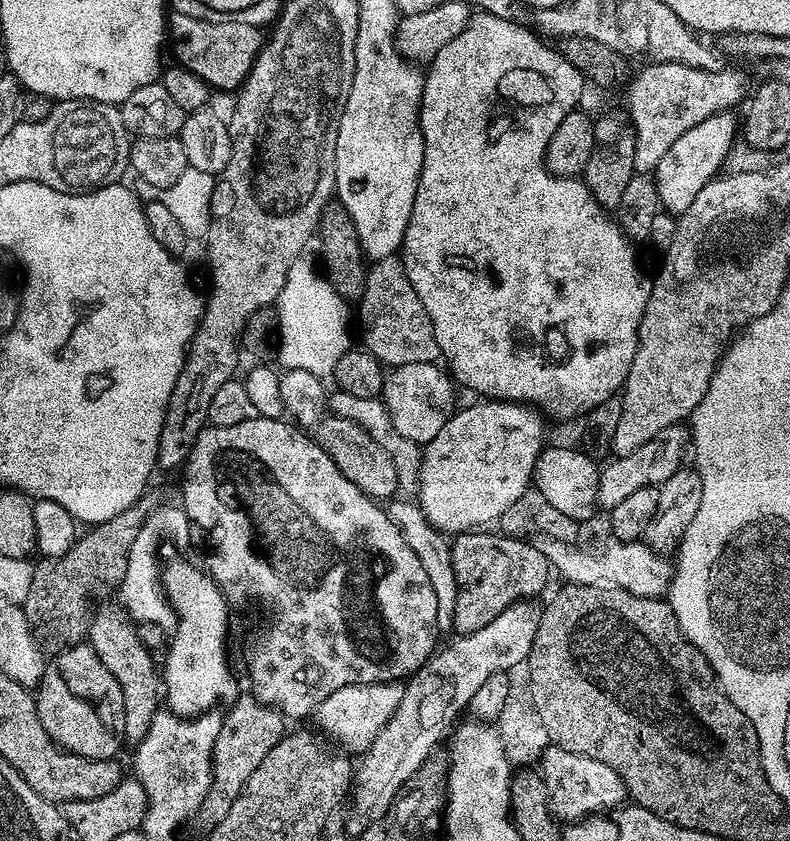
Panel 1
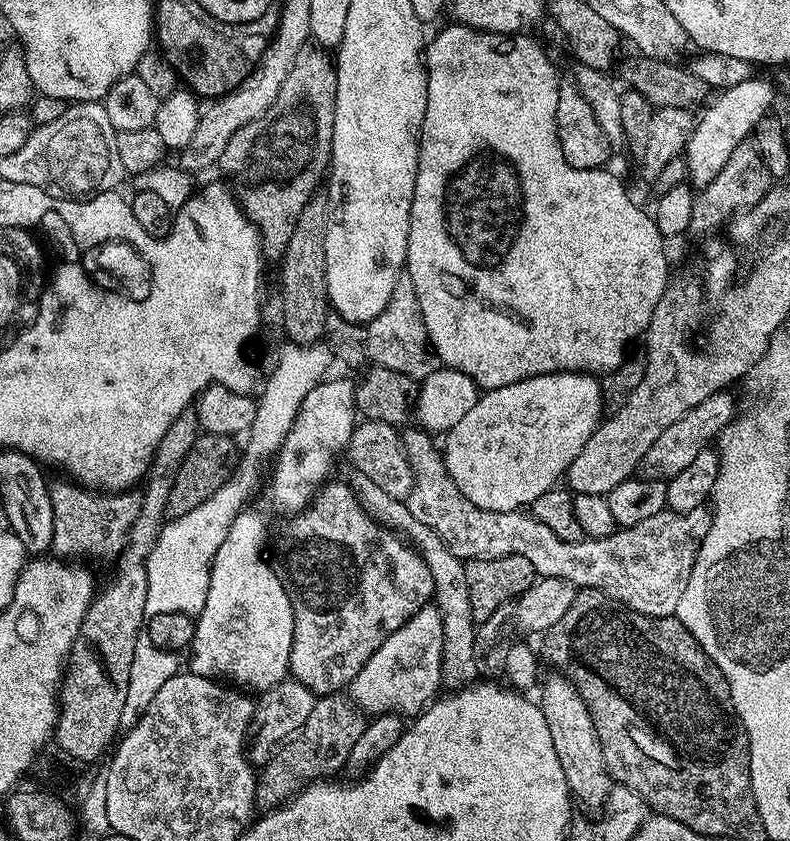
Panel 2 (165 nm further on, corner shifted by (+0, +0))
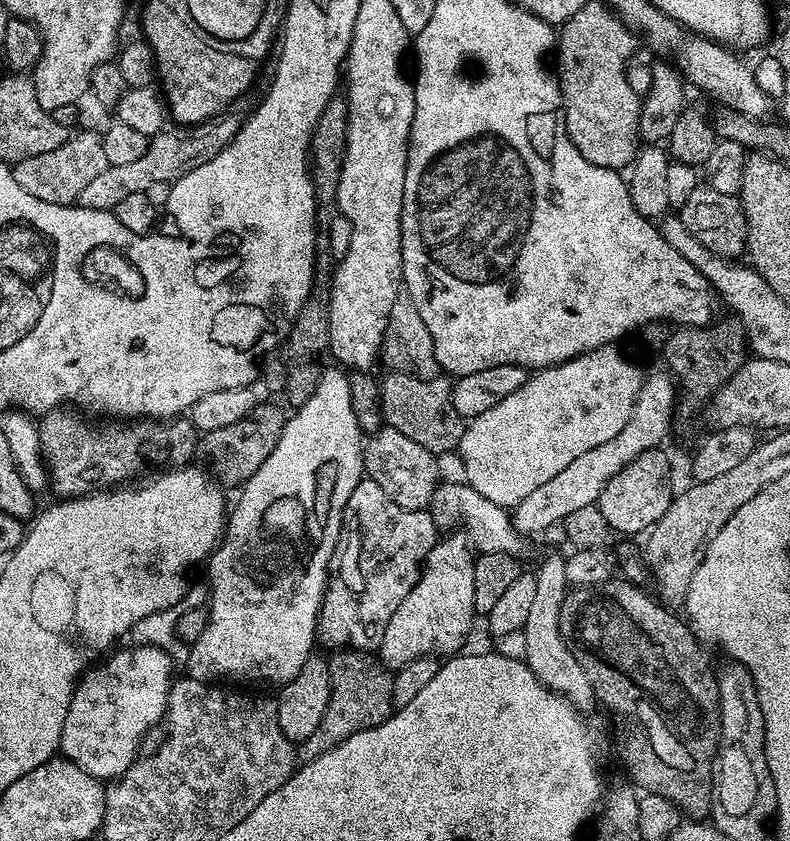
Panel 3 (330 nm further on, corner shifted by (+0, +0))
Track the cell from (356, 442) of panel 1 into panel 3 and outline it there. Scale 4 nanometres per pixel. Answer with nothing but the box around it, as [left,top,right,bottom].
[364,426,441,510]

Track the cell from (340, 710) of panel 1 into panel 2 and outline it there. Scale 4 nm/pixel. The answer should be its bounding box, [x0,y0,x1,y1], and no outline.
[350,606,442,718]

